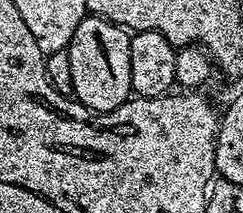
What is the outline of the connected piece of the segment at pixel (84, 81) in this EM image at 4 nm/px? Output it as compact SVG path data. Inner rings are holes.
M85 16L67 48L70 56L71 97L96 114L117 110L132 94L130 34L105 18Z

